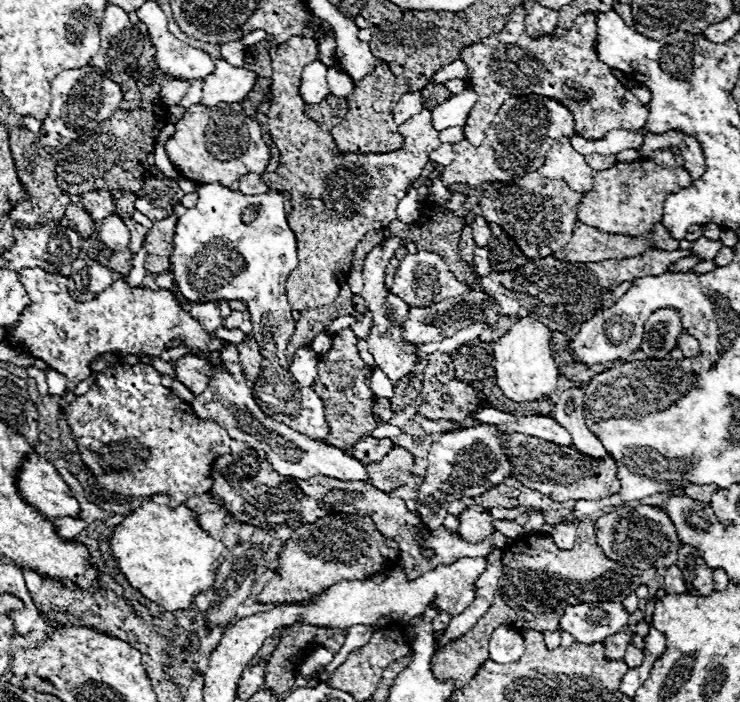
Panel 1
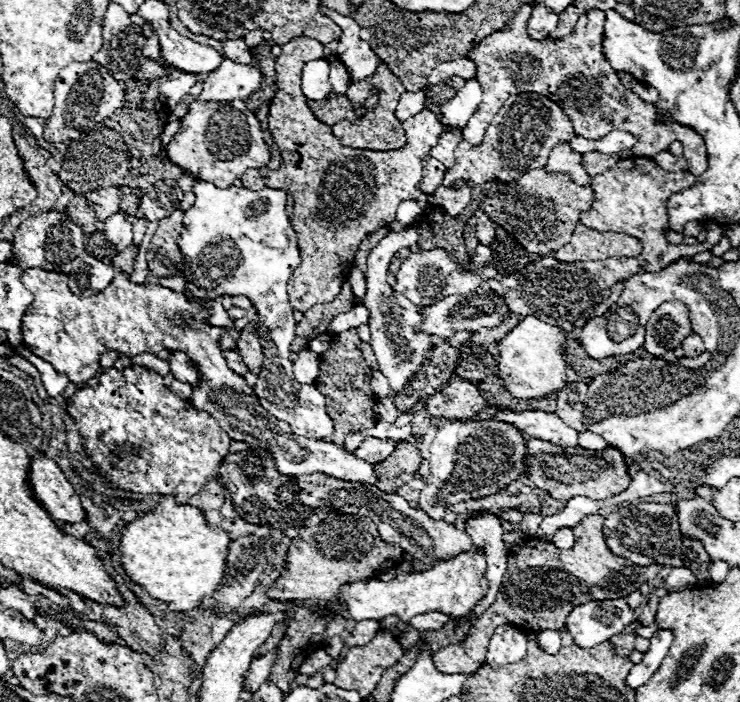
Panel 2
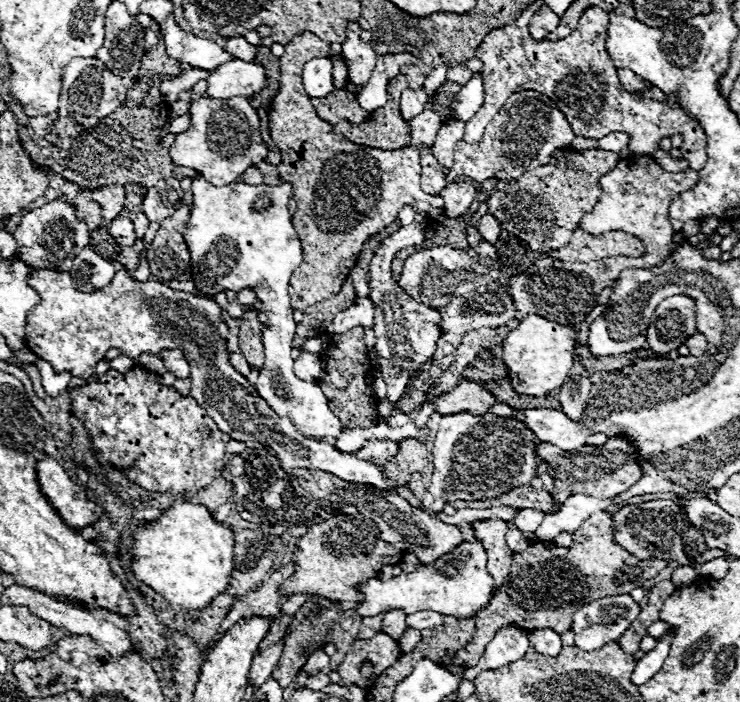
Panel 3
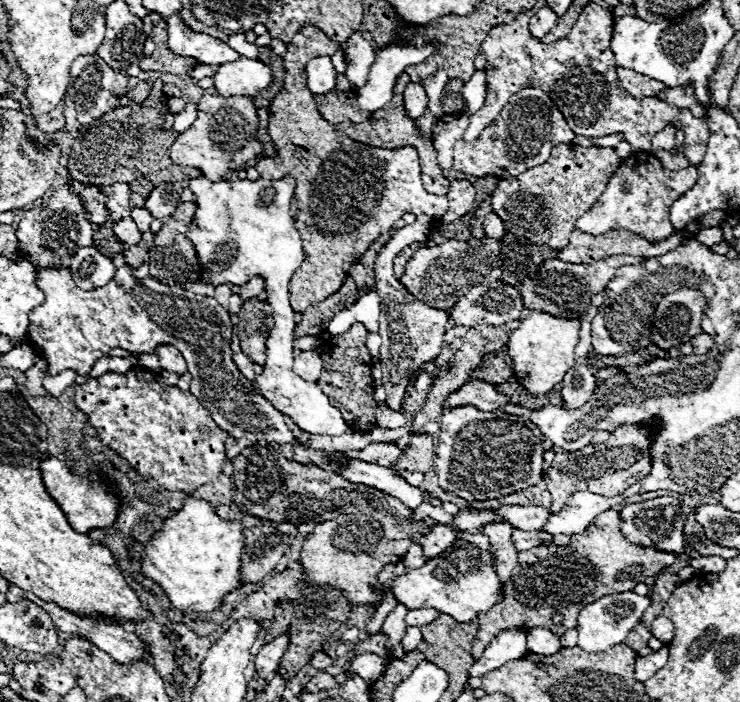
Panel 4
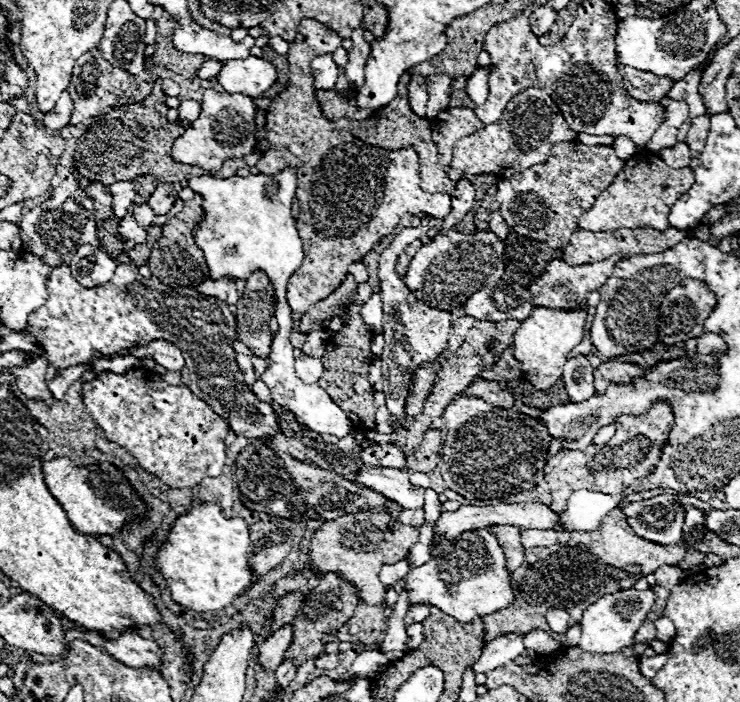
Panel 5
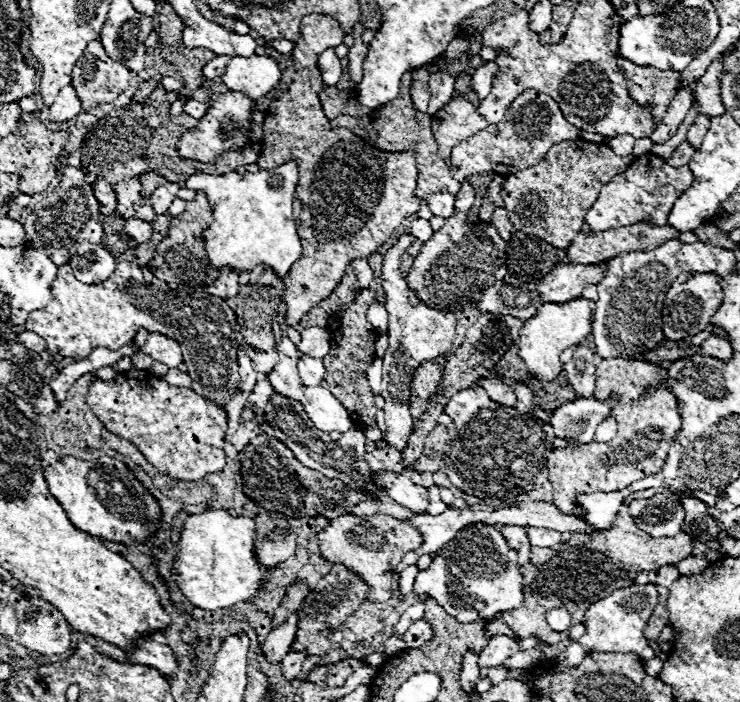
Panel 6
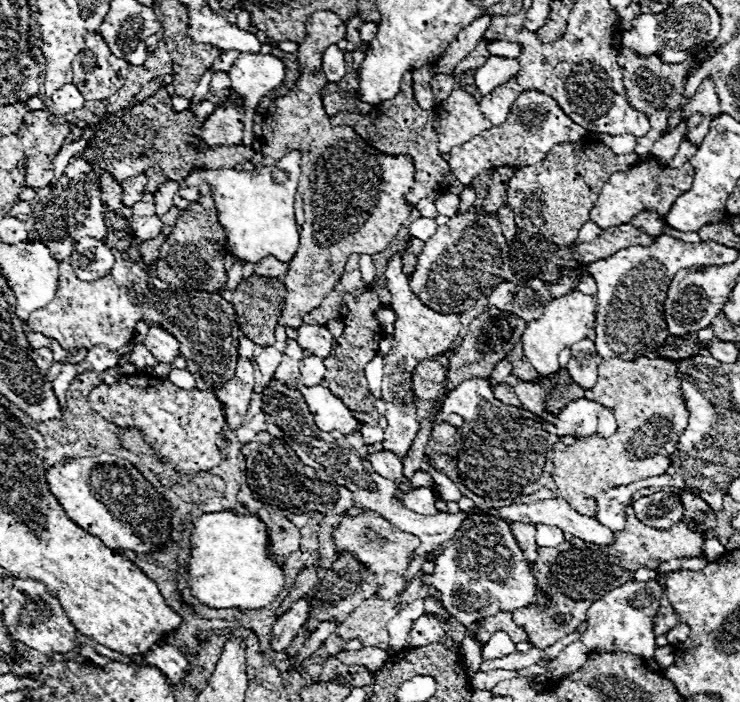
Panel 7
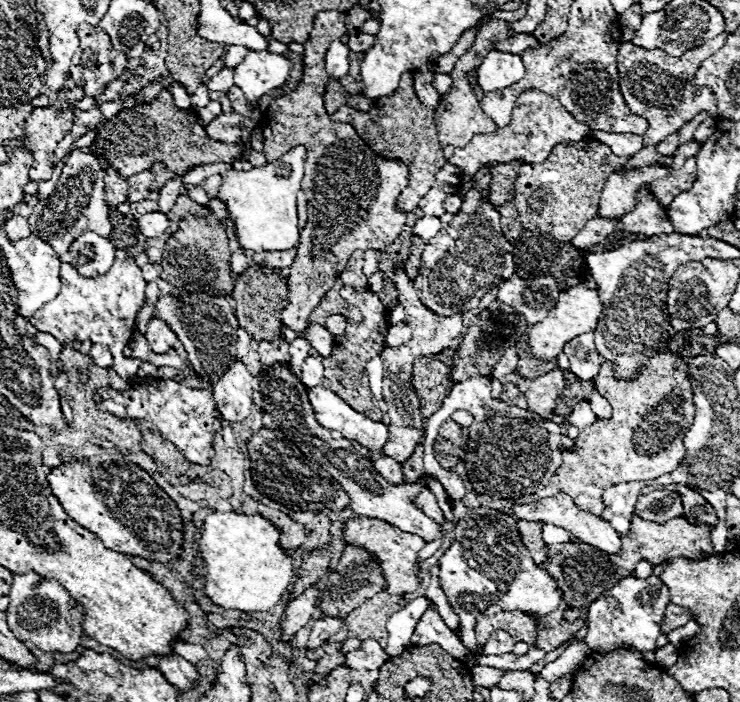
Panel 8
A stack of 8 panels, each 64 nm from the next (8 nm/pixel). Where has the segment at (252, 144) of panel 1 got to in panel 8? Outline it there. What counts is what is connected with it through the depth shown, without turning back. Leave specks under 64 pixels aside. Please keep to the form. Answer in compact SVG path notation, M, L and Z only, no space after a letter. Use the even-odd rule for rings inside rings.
M236 112L216 116L216 118L206 126L206 134L208 134L212 140L218 140L218 142L238 144L238 142L240 142L240 116L238 116Z

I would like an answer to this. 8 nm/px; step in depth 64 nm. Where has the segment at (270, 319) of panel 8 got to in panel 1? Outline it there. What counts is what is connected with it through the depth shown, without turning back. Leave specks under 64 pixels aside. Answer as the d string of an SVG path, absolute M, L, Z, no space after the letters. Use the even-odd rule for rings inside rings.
M246 334L244 342L236 346L238 352L240 352L240 364L246 372L246 378L248 380L256 380L256 376L260 374L260 362L262 362L262 354L260 354L260 348L254 340L252 334Z

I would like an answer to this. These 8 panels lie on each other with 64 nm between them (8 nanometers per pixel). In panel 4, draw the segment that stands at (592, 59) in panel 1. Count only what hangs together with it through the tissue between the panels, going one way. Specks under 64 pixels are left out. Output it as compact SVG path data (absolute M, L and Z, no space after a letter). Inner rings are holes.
M586 4L570 30L560 42L542 44L528 32L528 14L518 14L516 20L510 24L494 26L482 42L480 54L486 56L486 102L484 106L472 116L468 130L464 132L464 140L478 138L480 130L492 124L508 98L522 88L542 88L560 108L568 126L580 136L608 136L608 134L622 134L634 152L648 152L652 138L660 132L666 124L676 122L686 132L684 150L692 166L702 162L708 142L708 124L704 118L694 118L688 108L678 110L662 100L656 98L632 98L624 88L620 88L620 80L616 74L614 52L610 50L610 40L614 32L614 14L608 8L598 4Z

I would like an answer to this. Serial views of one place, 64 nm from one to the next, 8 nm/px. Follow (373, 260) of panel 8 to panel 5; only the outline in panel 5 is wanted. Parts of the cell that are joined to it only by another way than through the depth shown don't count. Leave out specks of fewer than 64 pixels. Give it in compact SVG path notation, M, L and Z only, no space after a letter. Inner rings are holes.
M354 262L354 264L350 264L348 272L356 278L356 282L358 282L358 284L368 282L368 268L366 268L362 262Z

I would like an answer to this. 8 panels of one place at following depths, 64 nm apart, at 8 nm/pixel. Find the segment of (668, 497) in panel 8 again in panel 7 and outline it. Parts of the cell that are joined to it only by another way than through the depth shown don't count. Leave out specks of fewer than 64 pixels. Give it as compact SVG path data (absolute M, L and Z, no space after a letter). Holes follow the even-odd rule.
M656 492L652 496L638 498L632 508L640 522L654 528L670 528L684 516L680 496L674 492Z

